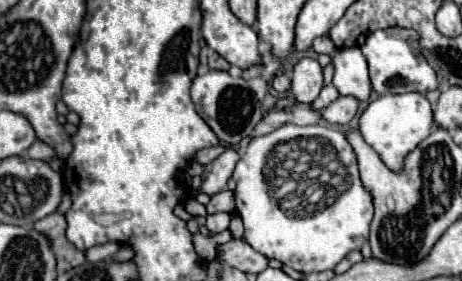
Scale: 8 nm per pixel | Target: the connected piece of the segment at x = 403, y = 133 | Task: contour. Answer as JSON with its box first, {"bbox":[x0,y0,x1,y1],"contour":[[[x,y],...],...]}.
{"bbox":[359,93,433,171],"contour":[[[405,93],[405,95],[383,95],[371,101],[365,113],[361,115],[359,131],[363,139],[379,153],[379,157],[389,169],[401,171],[403,157],[429,135],[431,125],[433,125],[433,111],[427,97],[421,93]]]}

